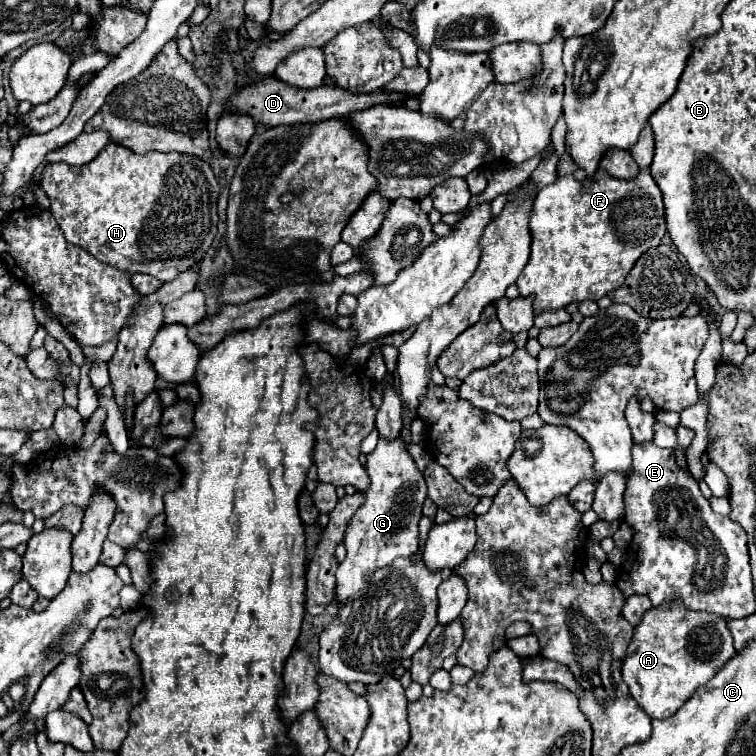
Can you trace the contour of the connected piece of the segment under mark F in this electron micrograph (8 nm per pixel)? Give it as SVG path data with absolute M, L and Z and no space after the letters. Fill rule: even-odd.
M641 169L635 181L621 181L605 171L597 171L585 181L573 177L559 177L555 183L543 187L535 199L529 217L529 233L533 239L533 249L527 267L517 279L519 295L533 295L535 311L555 311L569 303L581 303L585 299L599 301L615 287L623 285L625 275L635 265L635 261L649 249L661 243L665 235L665 211L661 201L661 191L651 179L649 169Z

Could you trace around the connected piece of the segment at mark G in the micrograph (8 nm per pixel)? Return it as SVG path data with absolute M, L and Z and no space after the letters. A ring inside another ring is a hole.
M379 437L373 453L367 455L367 473L371 473L371 485L363 491L365 501L349 519L343 545L347 549L347 557L337 567L337 607L339 621L345 623L351 605L369 589L369 579L373 571L391 565L397 557L409 557L419 547L419 519L423 501L427 497L427 487L421 471L417 469L413 457L407 451L403 437L385 439Z

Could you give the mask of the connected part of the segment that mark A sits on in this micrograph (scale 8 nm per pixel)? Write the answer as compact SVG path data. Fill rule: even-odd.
M679 603L663 607L663 611L647 611L643 623L635 629L627 657L623 661L623 681L631 697L651 719L667 719L695 691L715 675L727 659L735 655L731 633L723 619L705 611L683 611Z

